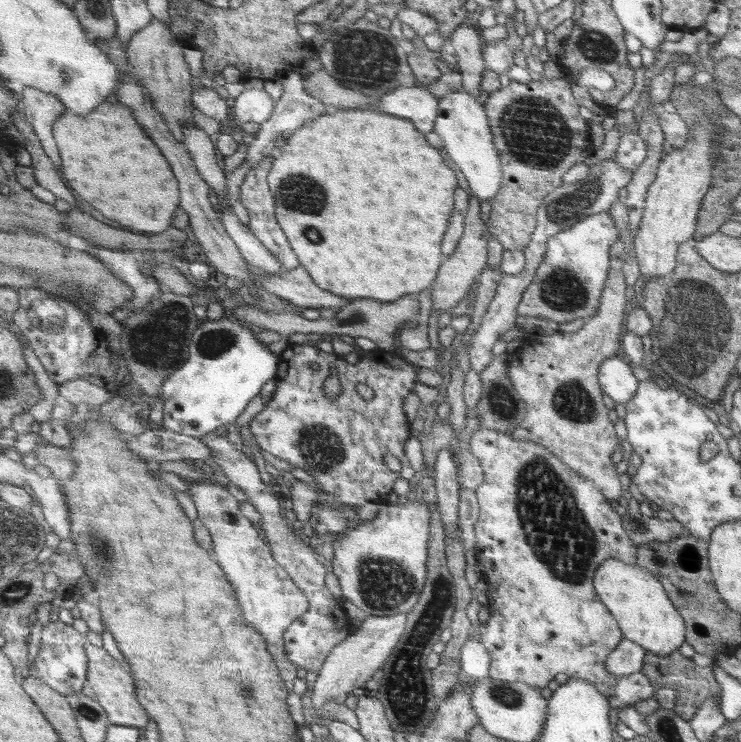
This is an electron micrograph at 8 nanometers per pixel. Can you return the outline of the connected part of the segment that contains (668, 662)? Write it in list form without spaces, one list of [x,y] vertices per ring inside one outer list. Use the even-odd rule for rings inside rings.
[[[647,651],[644,659],[645,670],[643,673],[648,677],[654,690],[668,685],[677,690],[675,710],[680,719],[689,721],[692,719],[699,706],[706,700],[721,701],[721,686],[716,682],[713,667],[699,667],[692,658],[684,657],[680,652],[671,652],[668,656],[658,656]]]

